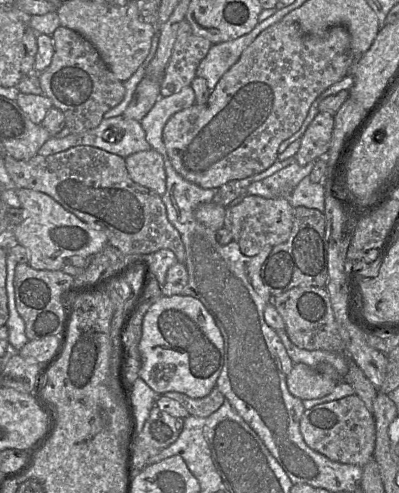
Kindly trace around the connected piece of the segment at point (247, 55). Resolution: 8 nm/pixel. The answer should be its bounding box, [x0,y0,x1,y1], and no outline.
[162,21,353,189]

